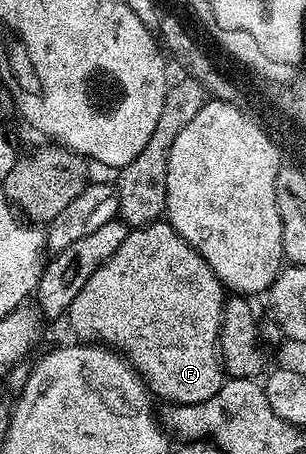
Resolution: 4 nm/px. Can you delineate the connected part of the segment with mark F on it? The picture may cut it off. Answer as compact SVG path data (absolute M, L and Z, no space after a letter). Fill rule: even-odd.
M159 219L150 225L131 228L127 232L124 243L120 243L120 247L116 247L116 251L99 267L96 275L92 275L92 279L88 279L88 283L84 283L80 295L76 295L76 299L72 299L68 320L70 320L70 329L78 336L75 338L79 342L97 343L113 349L115 353L121 353L159 402L162 400L166 401L162 403L170 405L191 405L212 399L212 395L216 395L216 391L220 391L224 380L224 366L220 356L220 338L222 336L222 314L226 312L227 296L228 293L222 281L212 271L212 267L208 267L206 260L175 231L169 221Z

